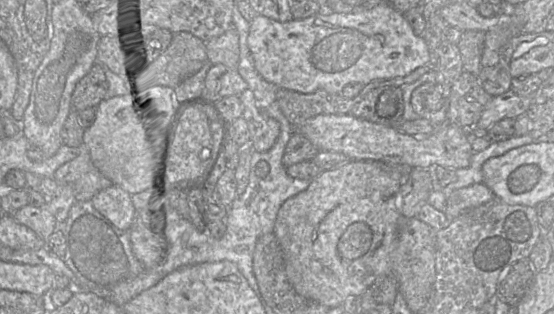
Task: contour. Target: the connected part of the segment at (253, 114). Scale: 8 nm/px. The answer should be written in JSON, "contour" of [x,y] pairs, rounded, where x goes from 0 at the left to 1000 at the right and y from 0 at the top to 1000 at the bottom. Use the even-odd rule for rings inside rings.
{"contour":[[[442,283],[430,303],[437,369],[446,389],[453,471],[464,484],[484,481],[504,430],[504,392],[495,376],[473,363],[460,334],[457,296]]]}

